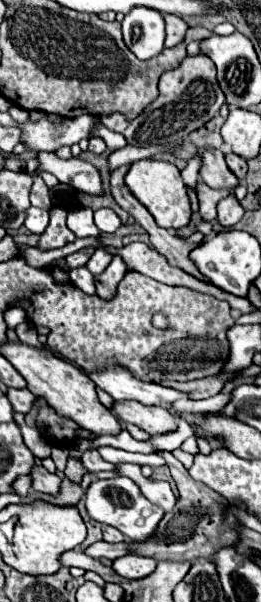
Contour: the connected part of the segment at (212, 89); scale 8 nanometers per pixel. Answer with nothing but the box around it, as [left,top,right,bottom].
[101,55,225,147]

